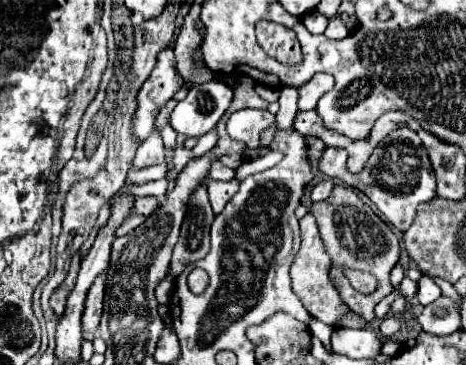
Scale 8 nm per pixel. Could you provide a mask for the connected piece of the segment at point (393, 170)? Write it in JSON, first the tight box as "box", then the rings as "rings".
{"box":[317,128,435,232],"rings":[[[397,128],[393,134],[387,134],[369,156],[365,168],[357,174],[347,170],[347,152],[339,148],[325,148],[317,168],[323,176],[337,178],[347,186],[361,190],[401,232],[411,226],[417,206],[429,202],[435,196],[435,174],[431,170],[431,162],[421,144],[421,138],[411,128]]]}

